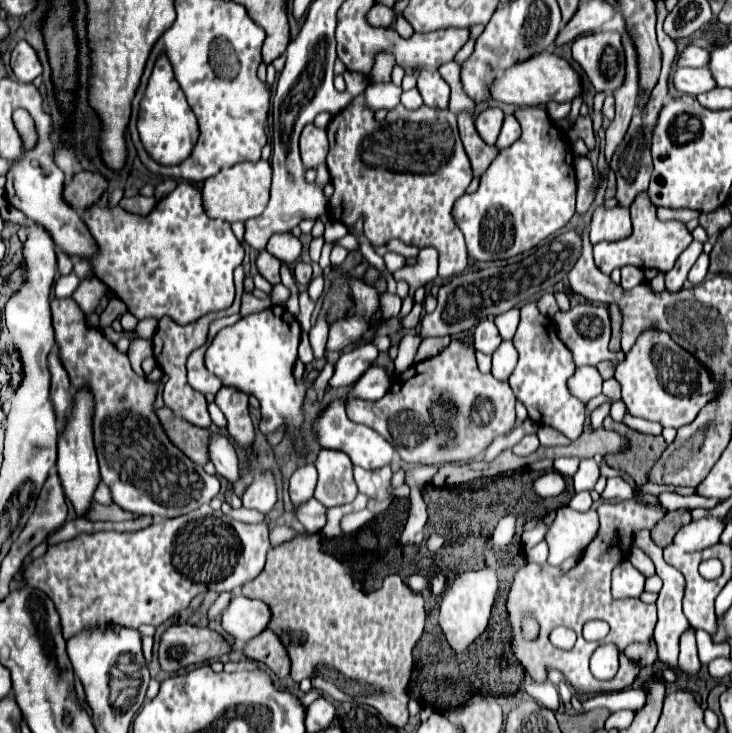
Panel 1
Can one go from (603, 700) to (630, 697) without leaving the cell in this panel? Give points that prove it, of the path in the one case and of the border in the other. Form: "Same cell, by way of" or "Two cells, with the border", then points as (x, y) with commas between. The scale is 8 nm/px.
Same cell, by way of (616, 700)

